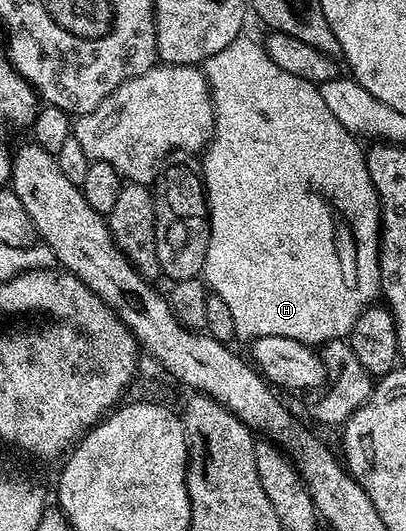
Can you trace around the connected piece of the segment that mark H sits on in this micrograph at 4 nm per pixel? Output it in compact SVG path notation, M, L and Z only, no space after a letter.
M239 36L235 42L228 44L228 48L224 48L220 52L216 52L211 58L206 59L204 63L204 73L206 82L210 86L210 97L214 100L214 135L210 137L210 145L204 151L206 159L202 162L201 177L204 179L204 189L206 191L206 201L208 203L208 217L210 220L210 239L208 240L208 256L206 257L206 269L204 271L205 281L208 283L209 289L213 293L220 296L220 300L224 300L224 304L228 304L228 308L232 308L232 320L234 321L234 329L237 337L253 340L260 336L288 336L292 340L300 340L307 344L325 344L331 342L334 338L345 339L351 328L356 324L356 320L360 320L360 316L369 308L375 305L376 299L380 294L380 279L378 277L378 252L380 249L380 231L382 228L382 207L378 204L378 193L372 184L372 176L368 174L368 164L366 163L366 150L363 144L355 135L347 131L340 121L336 120L331 109L324 104L324 99L318 91L318 86L313 82L292 76L292 72L284 72L284 68L280 68L280 64L272 61L266 55L265 45L253 42L247 36Z

